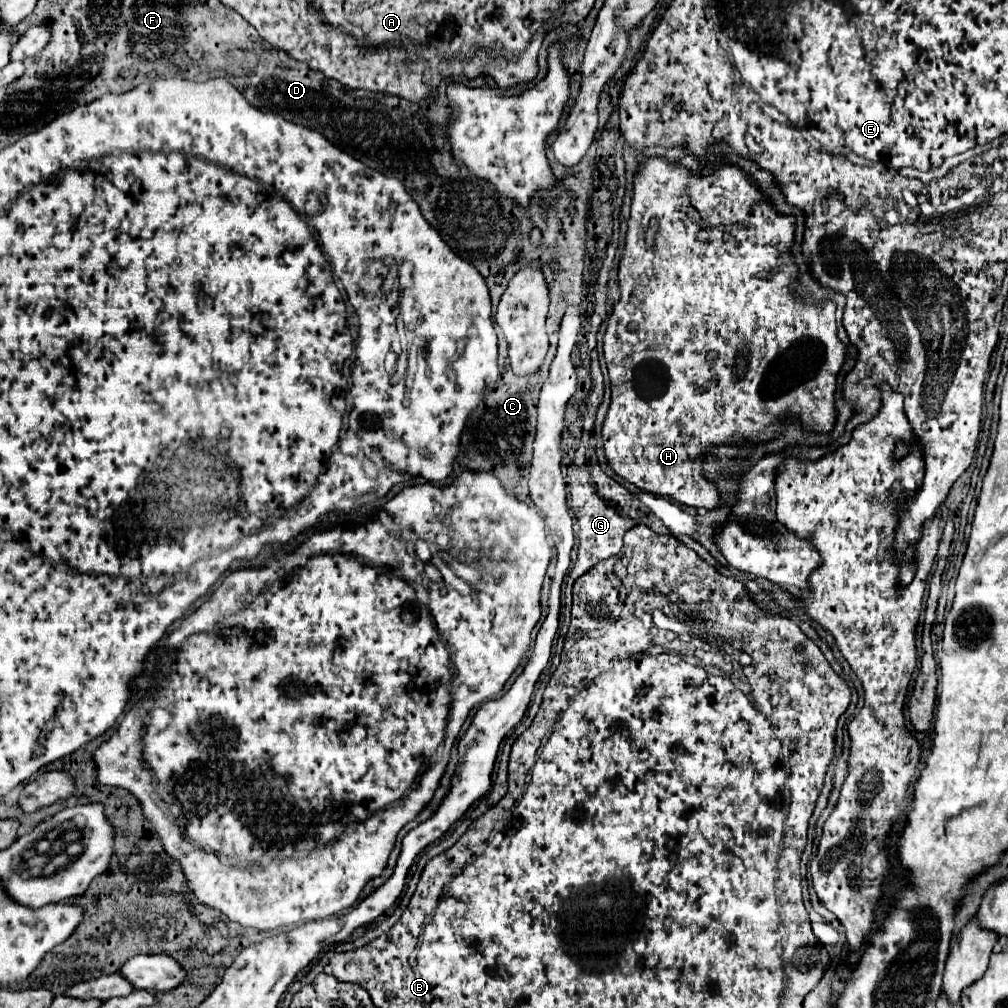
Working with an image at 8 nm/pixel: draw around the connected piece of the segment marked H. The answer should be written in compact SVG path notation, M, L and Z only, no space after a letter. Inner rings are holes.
M660 156L648 158L638 166L632 188L626 244L618 264L618 282L622 294L612 308L612 314L608 318L608 328L604 334L604 358L612 384L612 402L602 426L602 444L608 466L620 478L624 478L626 482L634 484L644 492L672 498L684 506L714 510L720 508L720 494L716 486L706 480L704 472L698 472L698 460L696 460L704 458L710 446L722 446L722 444L742 446L746 442L752 444L768 442L776 438L774 434L780 434L780 430L784 430L784 426L780 424L786 420L788 414L800 418L806 432L830 434L834 430L836 378L846 360L848 348L844 342L840 342L836 334L836 318L834 318L836 302L824 300L820 304L808 304L806 296L804 294L796 296L796 290L792 288L792 282L798 280L798 266L794 258L788 258L788 250L792 248L794 242L794 230L796 230L796 218L778 214L774 206L770 206L764 192L754 182L750 182L748 174L740 166L720 164L708 176L692 172Z

